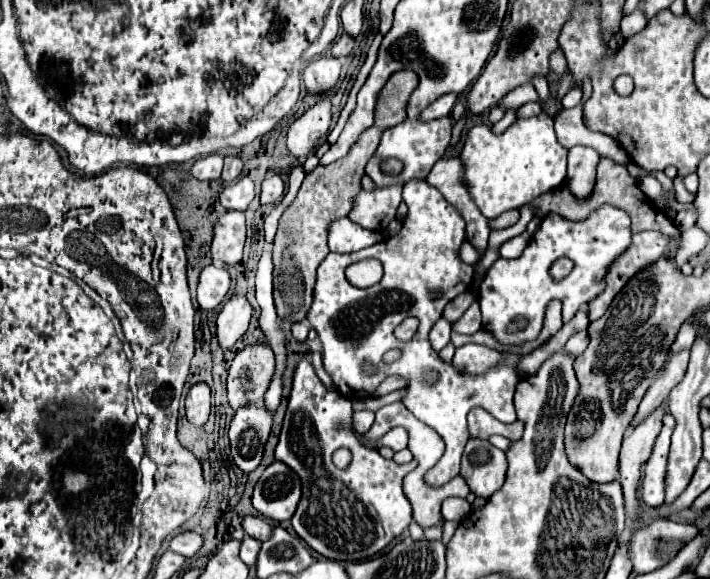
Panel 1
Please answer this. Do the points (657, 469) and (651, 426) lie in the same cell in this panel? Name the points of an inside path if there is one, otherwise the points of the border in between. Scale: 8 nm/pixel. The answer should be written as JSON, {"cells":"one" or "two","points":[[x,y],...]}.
{"cells":"two","points":[[641,504],[638,499],[638,487],[640,487],[640,479],[642,478],[642,465],[649,459],[655,440],[661,433],[664,417],[668,413]]}

